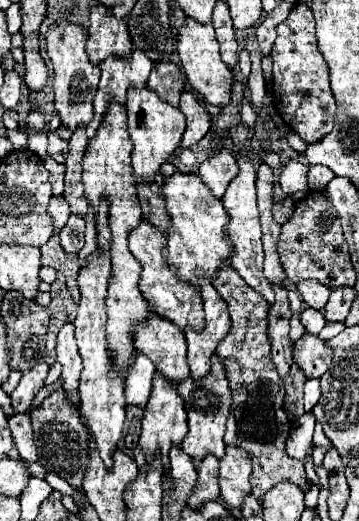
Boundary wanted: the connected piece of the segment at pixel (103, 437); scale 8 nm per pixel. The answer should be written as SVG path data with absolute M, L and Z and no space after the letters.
M100 204L100 214L96 220L96 244L98 250L88 258L88 266L80 270L78 274L78 288L80 288L80 304L78 304L78 314L74 320L76 326L76 342L78 350L84 362L82 376L80 376L80 386L78 386L78 396L80 396L80 416L82 424L88 428L90 438L96 442L96 450L100 452L104 466L110 470L112 468L112 454L116 450L118 440L122 438L122 426L124 426L124 414L126 414L126 400L124 400L124 380L112 372L108 364L108 354L106 354L106 310L104 310L104 296L106 296L106 286L108 286L108 276L110 276L110 264L108 256L104 256L104 248L108 248L110 232L108 232L108 204Z

